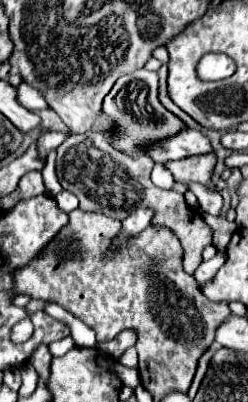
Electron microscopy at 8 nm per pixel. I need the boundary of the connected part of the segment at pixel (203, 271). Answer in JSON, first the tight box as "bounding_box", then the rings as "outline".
{"bounding_box":[194,251,226,285],"outline":[[[218,251],[210,261],[202,261],[200,267],[198,267],[196,273],[194,273],[194,279],[196,279],[200,285],[208,283],[208,281],[216,275],[216,271],[222,267],[222,261],[226,261],[224,251]]]}

